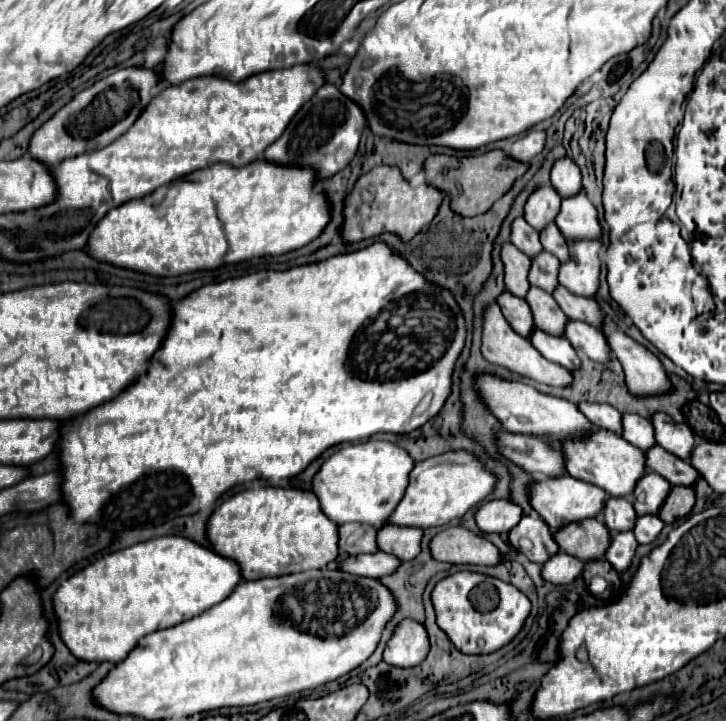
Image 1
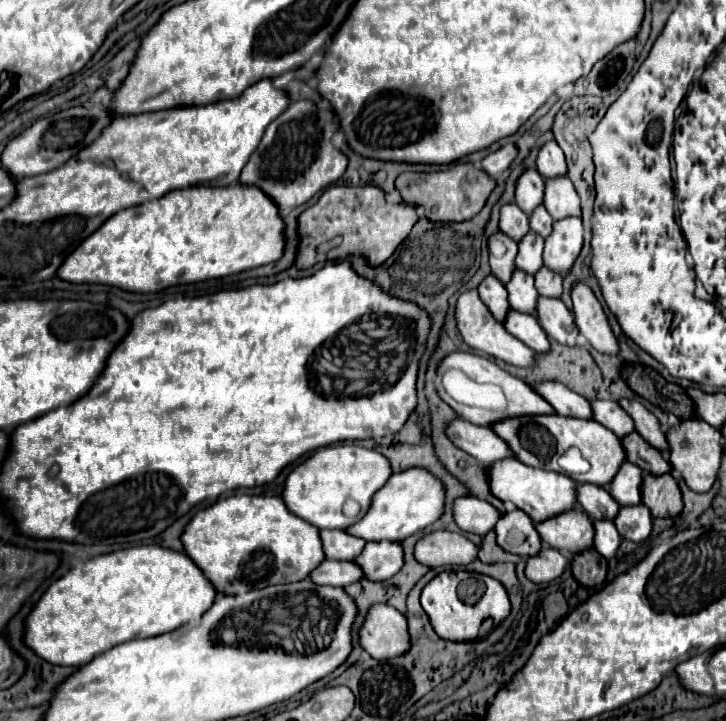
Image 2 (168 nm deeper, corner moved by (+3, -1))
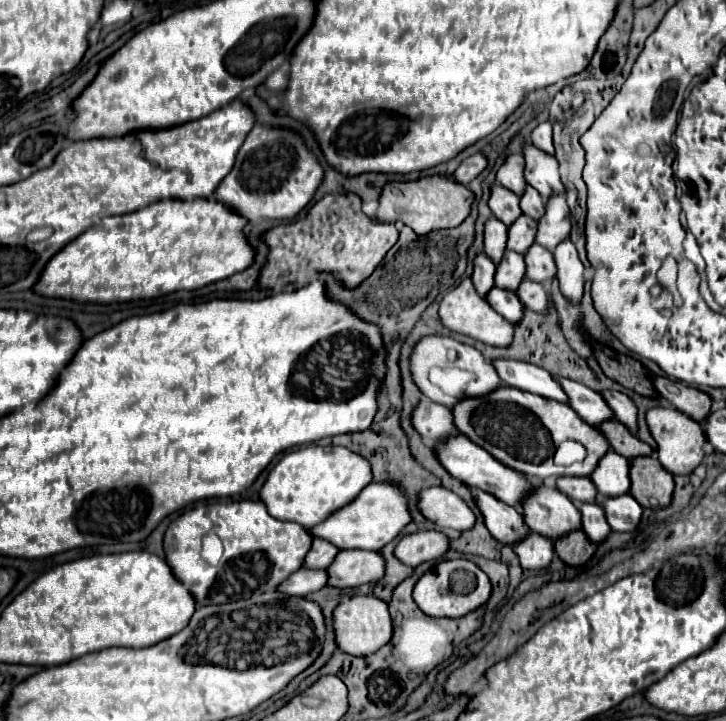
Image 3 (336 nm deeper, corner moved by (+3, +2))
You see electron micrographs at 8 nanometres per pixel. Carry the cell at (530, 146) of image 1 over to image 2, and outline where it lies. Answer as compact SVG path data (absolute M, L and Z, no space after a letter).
M514 142L502 146L500 150L488 154L484 160L482 160L482 168L490 174L490 176L500 176L504 170L510 168L510 164L514 162L514 158L518 156L518 148Z

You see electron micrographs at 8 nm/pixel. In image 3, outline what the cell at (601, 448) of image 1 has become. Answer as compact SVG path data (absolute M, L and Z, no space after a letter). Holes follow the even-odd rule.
M502 385L500 389L496 389L496 393L488 393L488 397L464 397L460 405L452 407L452 417L456 421L456 429L464 437L470 437L472 443L492 453L492 457L496 457L502 465L524 473L524 477L528 477L528 481L532 481L534 485L540 485L550 475L588 477L596 469L598 459L608 451L608 441L604 439L604 435L592 425L580 421L580 417L572 413L566 403L552 401L510 385ZM566 439L582 443L588 455L580 463L558 467L552 461L550 445L560 445Z

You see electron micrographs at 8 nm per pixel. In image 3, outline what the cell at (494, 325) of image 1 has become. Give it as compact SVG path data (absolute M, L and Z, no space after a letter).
M466 277L458 287L454 287L452 291L448 291L444 295L444 299L440 301L440 309L438 309L438 317L442 321L444 327L448 327L454 333L460 335L468 335L472 339L478 339L486 345L494 345L494 347L508 347L512 343L512 333L514 333L514 325L510 321L504 321L504 317L500 317L474 289L472 281Z

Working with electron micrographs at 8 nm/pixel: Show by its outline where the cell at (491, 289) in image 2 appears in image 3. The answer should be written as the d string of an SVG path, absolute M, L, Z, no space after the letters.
M482 251L474 257L474 273L472 273L472 283L476 291L486 297L486 293L494 287L494 271L496 265L492 263L490 257L486 257Z

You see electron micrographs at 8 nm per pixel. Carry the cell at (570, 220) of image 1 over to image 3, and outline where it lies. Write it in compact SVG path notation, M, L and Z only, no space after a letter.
M532 141L524 143L524 159L526 159L526 169L524 169L524 179L540 191L542 199L548 199L554 191L564 193L564 185L558 175L558 161L544 153L542 149L536 149Z

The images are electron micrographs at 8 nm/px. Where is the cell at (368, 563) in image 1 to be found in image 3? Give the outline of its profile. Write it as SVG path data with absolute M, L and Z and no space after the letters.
M298 569L296 573L292 573L292 577L288 577L288 581L284 581L276 591L284 593L284 595L296 595L296 597L304 597L308 593L314 593L318 589L322 589L328 581L326 571L312 571L312 569Z

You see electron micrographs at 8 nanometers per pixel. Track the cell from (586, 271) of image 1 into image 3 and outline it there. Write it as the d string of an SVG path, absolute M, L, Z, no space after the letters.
M552 193L546 201L544 217L538 221L536 243L544 245L548 251L554 251L556 245L570 235L570 209L562 193Z

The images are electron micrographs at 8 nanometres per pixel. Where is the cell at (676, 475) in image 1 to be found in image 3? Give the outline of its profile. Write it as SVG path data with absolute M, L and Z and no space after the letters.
M616 419L602 421L602 423L596 425L596 427L604 433L608 445L610 445L616 453L620 453L622 457L626 457L626 459L632 459L632 457L638 457L638 455L650 455L650 451L652 451L644 441L640 441L634 433L630 433L630 431L628 431L624 425L620 425L620 421L616 421Z

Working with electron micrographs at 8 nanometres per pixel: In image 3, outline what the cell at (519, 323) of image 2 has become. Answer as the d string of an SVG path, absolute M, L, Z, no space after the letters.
M492 287L486 301L490 303L490 307L494 311L498 311L502 317L506 317L510 323L518 323L522 317L522 303L518 299L516 293L500 289L500 287Z

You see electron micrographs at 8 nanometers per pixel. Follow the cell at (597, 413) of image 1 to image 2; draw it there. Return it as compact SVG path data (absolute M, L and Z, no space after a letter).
M542 382L542 384L534 386L534 390L542 398L546 398L560 416L592 420L590 400L586 400L584 396L568 390L564 384L560 384L560 382L558 384L556 382Z

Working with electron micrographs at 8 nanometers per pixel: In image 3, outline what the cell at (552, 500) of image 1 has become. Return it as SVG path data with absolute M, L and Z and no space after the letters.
M452 435L446 441L440 441L438 445L434 445L434 453L436 453L436 459L440 461L440 465L452 477L456 477L458 481L462 481L466 485L472 485L472 487L478 487L482 491L488 491L496 499L500 499L500 501L504 501L504 503L508 503L512 507L520 507L520 501L522 501L524 493L528 493L530 487L532 487L520 473L516 473L514 469L510 469L506 465L500 465L488 451L480 449L478 445L468 441L464 435Z

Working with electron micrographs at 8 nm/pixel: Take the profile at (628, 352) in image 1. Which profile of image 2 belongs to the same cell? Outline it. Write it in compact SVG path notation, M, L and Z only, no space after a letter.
M576 284L572 292L572 302L574 302L574 316L576 316L576 326L580 334L584 334L584 338L598 352L608 354L608 356L618 356L620 354L618 340L594 292L586 284Z

